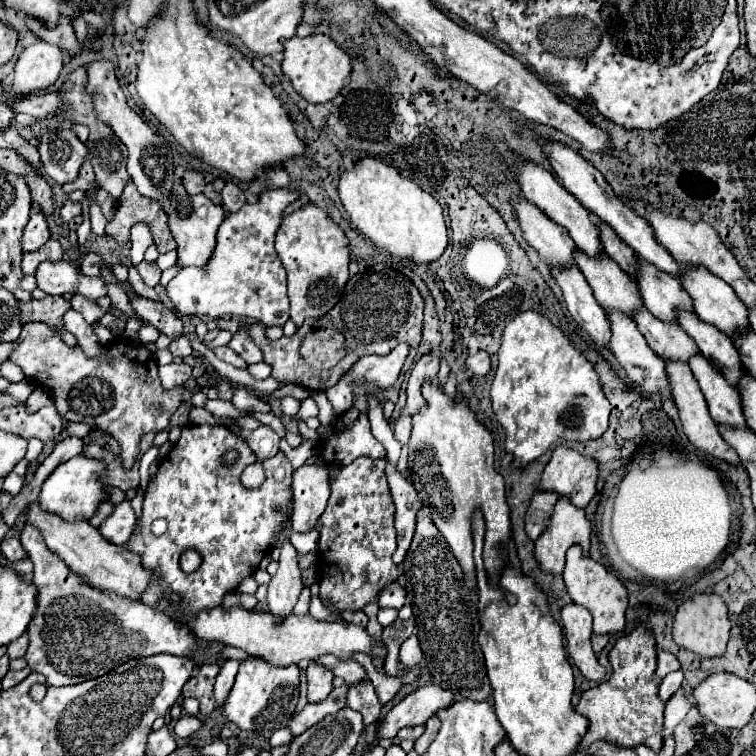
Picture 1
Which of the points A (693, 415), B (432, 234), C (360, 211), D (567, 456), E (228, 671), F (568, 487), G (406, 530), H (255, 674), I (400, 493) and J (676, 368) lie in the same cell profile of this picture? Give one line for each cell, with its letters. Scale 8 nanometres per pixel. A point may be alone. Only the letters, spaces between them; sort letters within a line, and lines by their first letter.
A J
B C
D F
E
G I
H

